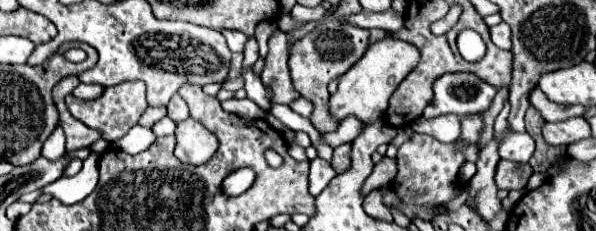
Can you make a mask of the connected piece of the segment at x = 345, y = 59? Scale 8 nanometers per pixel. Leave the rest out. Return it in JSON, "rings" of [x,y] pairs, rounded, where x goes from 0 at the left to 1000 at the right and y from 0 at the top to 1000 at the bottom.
{"rings":[[[547,82],[540,100],[534,100],[517,152],[510,152],[507,169],[500,169],[490,203],[487,203],[487,255],[483,255],[483,290],[487,290],[487,342],[493,385],[517,437],[523,437],[527,481],[520,498],[523,541],[530,550],[530,567],[547,576],[547,567],[560,567],[567,541],[564,524],[557,524],[557,506],[550,506],[550,359],[557,342],[567,342],[570,325],[577,325],[617,212],[617,134],[584,108],[584,100],[567,100],[560,82]]]}

